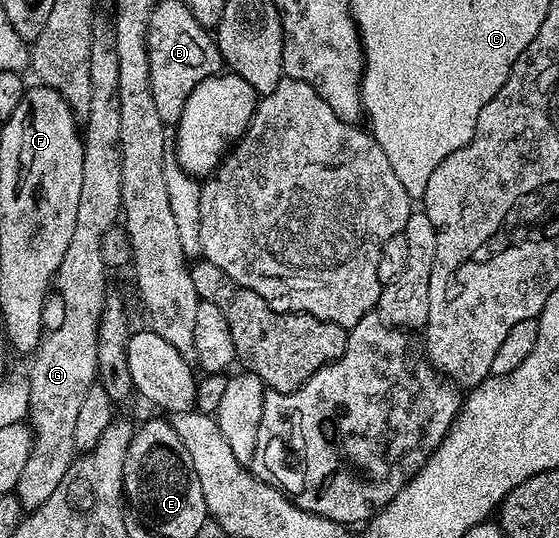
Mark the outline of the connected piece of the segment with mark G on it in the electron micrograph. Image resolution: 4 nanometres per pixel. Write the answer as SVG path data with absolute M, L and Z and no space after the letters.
M95 30L90 58L92 102L84 116L84 177L80 184L80 205L76 208L76 226L64 252L64 261L56 276L56 291L62 294L62 320L55 331L47 330L29 360L28 378L31 385L29 426L33 430L31 455L25 462L16 488L18 502L23 508L44 505L64 473L76 458L74 433L76 417L84 393L96 382L97 331L102 307L108 296L106 290L106 255L102 252L102 238L110 226L120 219L121 205L121 139L120 139L120 61L116 61L113 30Z

